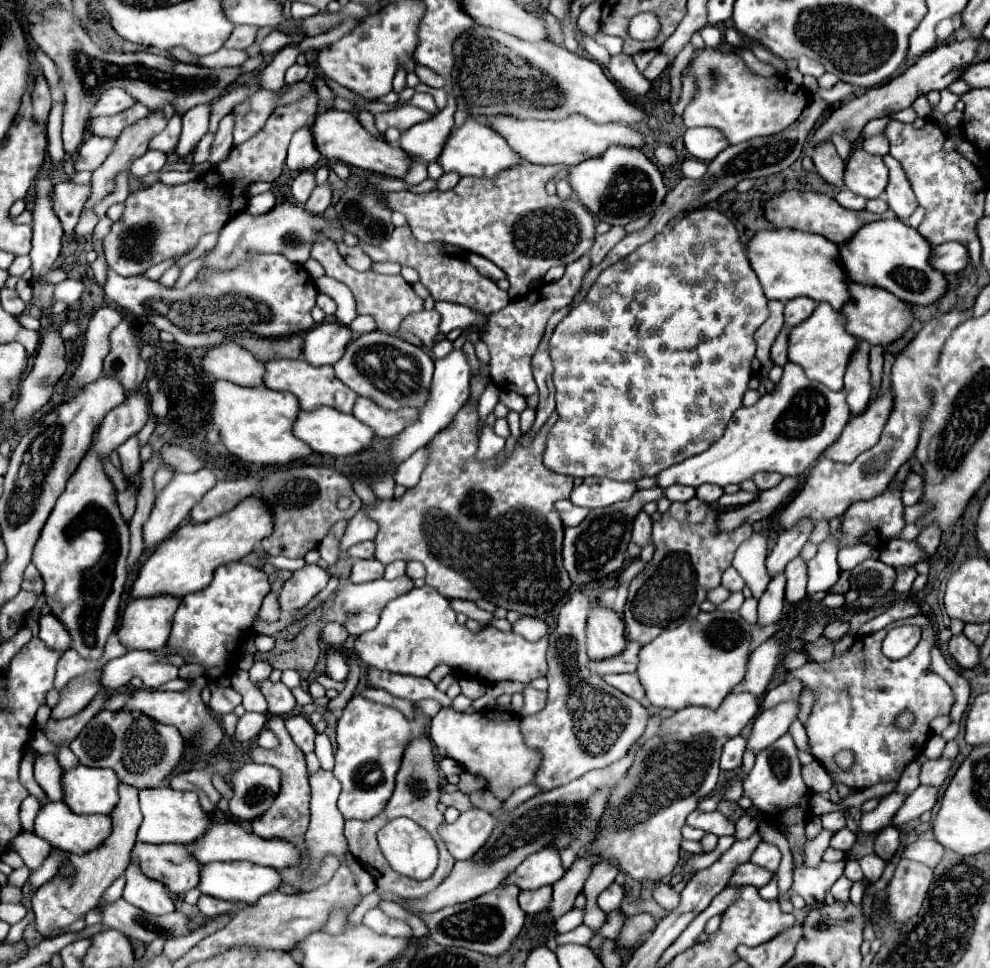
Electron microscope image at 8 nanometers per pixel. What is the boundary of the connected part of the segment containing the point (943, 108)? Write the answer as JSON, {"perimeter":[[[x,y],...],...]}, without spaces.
{"perimeter":[[[940,91],[940,95],[942,95],[942,101],[940,101],[940,105],[938,105],[938,111],[946,115],[948,111],[954,109],[954,105],[956,105],[956,101],[958,101],[960,97],[954,95],[952,91]]]}

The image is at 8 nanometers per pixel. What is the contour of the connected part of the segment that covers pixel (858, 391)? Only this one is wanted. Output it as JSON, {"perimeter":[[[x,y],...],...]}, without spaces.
{"perimeter":[[[868,341],[856,343],[856,353],[852,353],[852,361],[848,363],[844,375],[844,389],[848,393],[848,405],[852,415],[860,415],[868,403],[872,401],[872,383],[870,383],[870,369],[868,369],[868,353],[872,345]]]}

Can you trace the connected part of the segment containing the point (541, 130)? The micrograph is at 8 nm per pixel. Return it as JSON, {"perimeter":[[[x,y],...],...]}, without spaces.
{"perimeter":[[[492,115],[488,117],[488,123],[490,129],[500,133],[508,141],[508,145],[520,155],[520,159],[528,163],[576,165],[584,159],[600,157],[610,145],[626,145],[626,147],[642,145],[642,135],[624,123],[596,125],[594,121],[588,121],[588,117],[580,117],[580,115],[566,117],[564,121],[532,121],[532,119],[518,119],[506,115]]]}

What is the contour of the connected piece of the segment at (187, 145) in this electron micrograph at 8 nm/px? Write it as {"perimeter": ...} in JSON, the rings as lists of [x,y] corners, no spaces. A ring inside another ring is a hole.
{"perimeter":[[[208,105],[192,107],[182,115],[182,133],[180,133],[180,141],[176,145],[178,157],[184,159],[194,151],[194,147],[200,143],[202,135],[208,131],[208,119],[210,119]]]}

